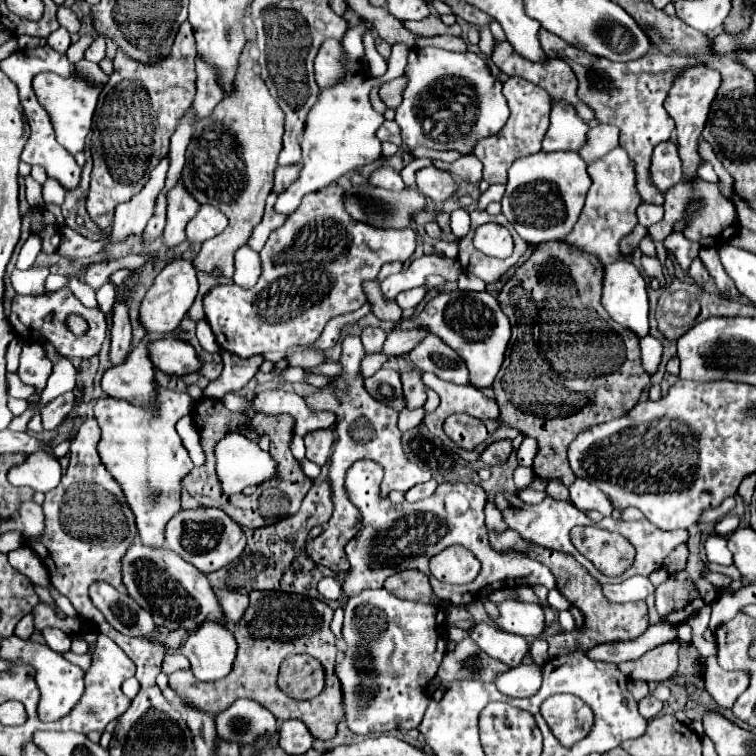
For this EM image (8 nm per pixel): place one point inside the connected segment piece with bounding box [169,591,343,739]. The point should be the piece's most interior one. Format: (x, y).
(276, 625)

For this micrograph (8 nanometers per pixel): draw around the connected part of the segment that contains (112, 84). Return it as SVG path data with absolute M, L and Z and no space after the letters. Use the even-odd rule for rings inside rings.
M189 21L179 27L171 53L161 63L141 63L117 51L115 71L99 95L91 133L93 173L87 213L99 229L111 227L115 207L139 193L159 157L169 153L169 137L195 97L195 59L197 49Z

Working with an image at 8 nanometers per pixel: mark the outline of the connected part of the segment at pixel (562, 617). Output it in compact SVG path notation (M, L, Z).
M559 611L557 615L557 623L559 623L559 631L567 633L567 631L575 631L575 619L569 611Z

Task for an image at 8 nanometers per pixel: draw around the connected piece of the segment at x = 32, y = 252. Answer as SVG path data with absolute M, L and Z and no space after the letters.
M29 237L27 241L25 241L25 245L21 247L21 253L19 253L19 259L17 259L17 269L21 269L21 271L25 271L25 269L29 269L33 263L35 263L35 259L37 259L37 255L39 255L39 251L41 251L41 241L39 241L39 237Z

